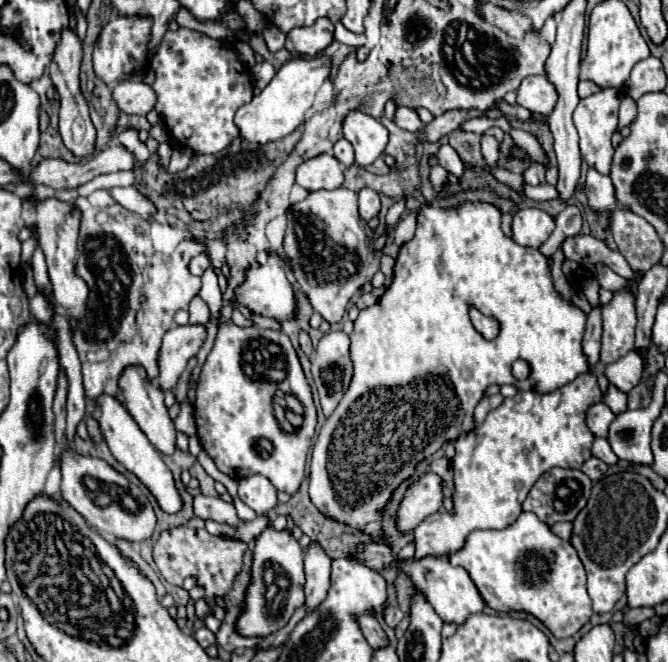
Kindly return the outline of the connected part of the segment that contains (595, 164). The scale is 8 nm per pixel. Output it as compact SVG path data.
M605 88L589 98L583 98L573 114L573 122L579 132L581 156L591 168L595 168L601 174L609 174L609 168L611 168L611 156L613 156L611 136L617 130L617 110L619 110L621 98L623 98L623 88Z

